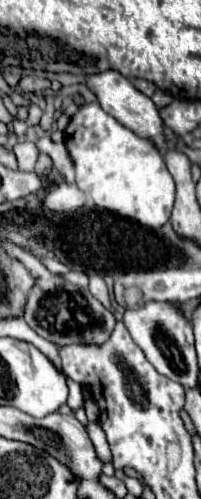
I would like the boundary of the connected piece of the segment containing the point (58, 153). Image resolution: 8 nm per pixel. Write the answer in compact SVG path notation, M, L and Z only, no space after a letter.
M46 135L46 137L38 139L36 147L38 147L40 153L44 153L44 155L48 155L52 159L54 167L58 167L58 171L62 173L62 177L66 177L68 183L74 183L74 163L72 163L72 159L70 159L70 155L66 151L66 145L62 141L56 143Z

